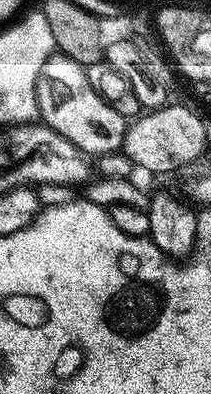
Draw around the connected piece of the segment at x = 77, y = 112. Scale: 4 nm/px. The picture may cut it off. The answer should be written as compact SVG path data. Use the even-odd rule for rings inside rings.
M54 55L43 67L37 81L37 112L40 120L63 135L74 147L86 155L118 152L125 144L127 118L119 115L91 87L85 66L71 58Z

